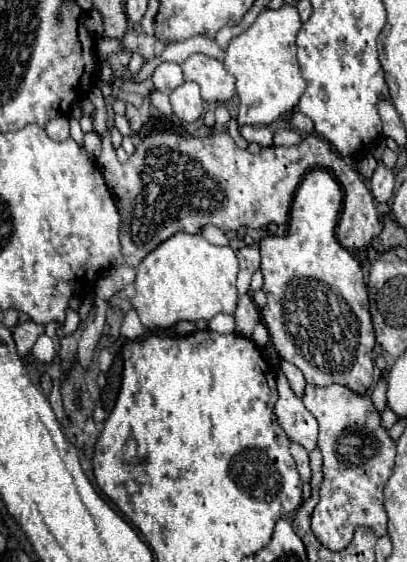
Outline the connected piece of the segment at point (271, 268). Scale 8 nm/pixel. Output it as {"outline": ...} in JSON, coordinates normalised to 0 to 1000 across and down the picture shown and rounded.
{"outline":[[[769,299],[754,306],[720,352],[710,413],[695,423],[651,416],[636,431],[641,486],[649,495],[644,516],[656,523],[656,544],[641,552],[641,559],[686,633],[730,651],[759,683],[808,687],[828,680],[867,690],[872,698],[902,698],[921,655],[921,591],[916,580],[907,580],[907,537],[892,480],[823,420],[838,367],[843,338],[823,313],[794,299]]]}

